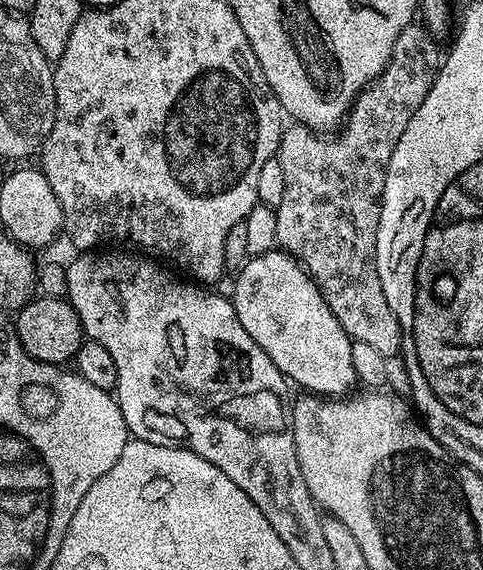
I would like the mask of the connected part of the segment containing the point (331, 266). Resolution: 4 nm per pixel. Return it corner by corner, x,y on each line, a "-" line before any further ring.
424,24
407,26
399,39
395,39
387,67
353,100
349,115
340,128
318,131
296,123
286,124
275,154
279,167
283,167
284,180
283,203
275,207
277,245
305,267
349,338
376,347
385,357
401,353
401,324
387,303
387,295
383,295
383,283
379,283
377,270
377,228
385,169
395,151
395,143
399,143
399,135
407,131
411,115
419,111
419,103
427,99
427,91
431,91
431,83
437,78
439,53
437,57
437,45
433,41
436,41
434,34

